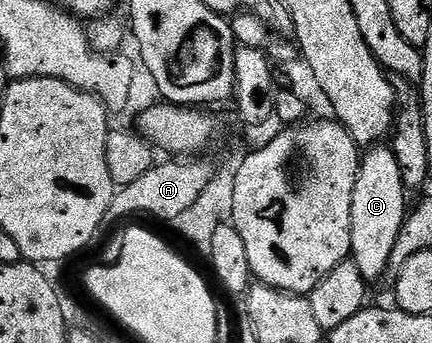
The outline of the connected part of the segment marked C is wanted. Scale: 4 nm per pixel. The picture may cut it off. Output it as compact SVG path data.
M376 144L362 155L357 184L353 188L351 213L351 258L361 268L361 276L382 279L389 264L389 254L407 220L409 191L403 184L403 173L397 168L397 156L390 145Z

